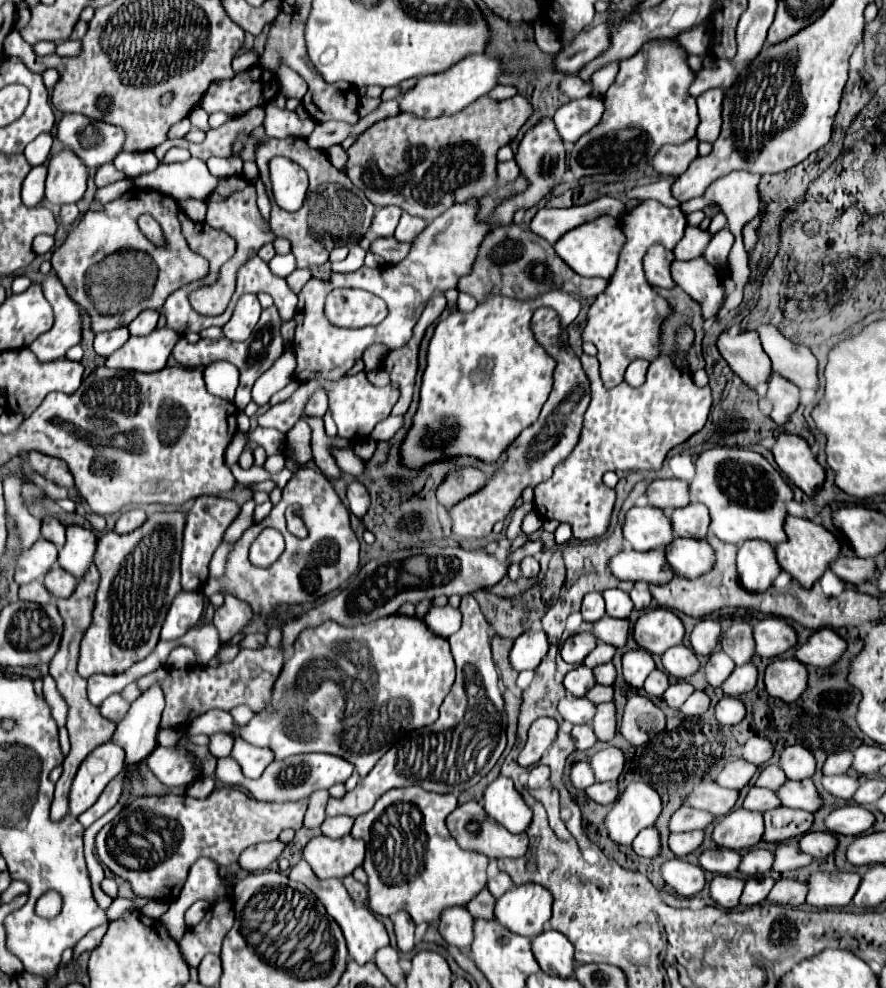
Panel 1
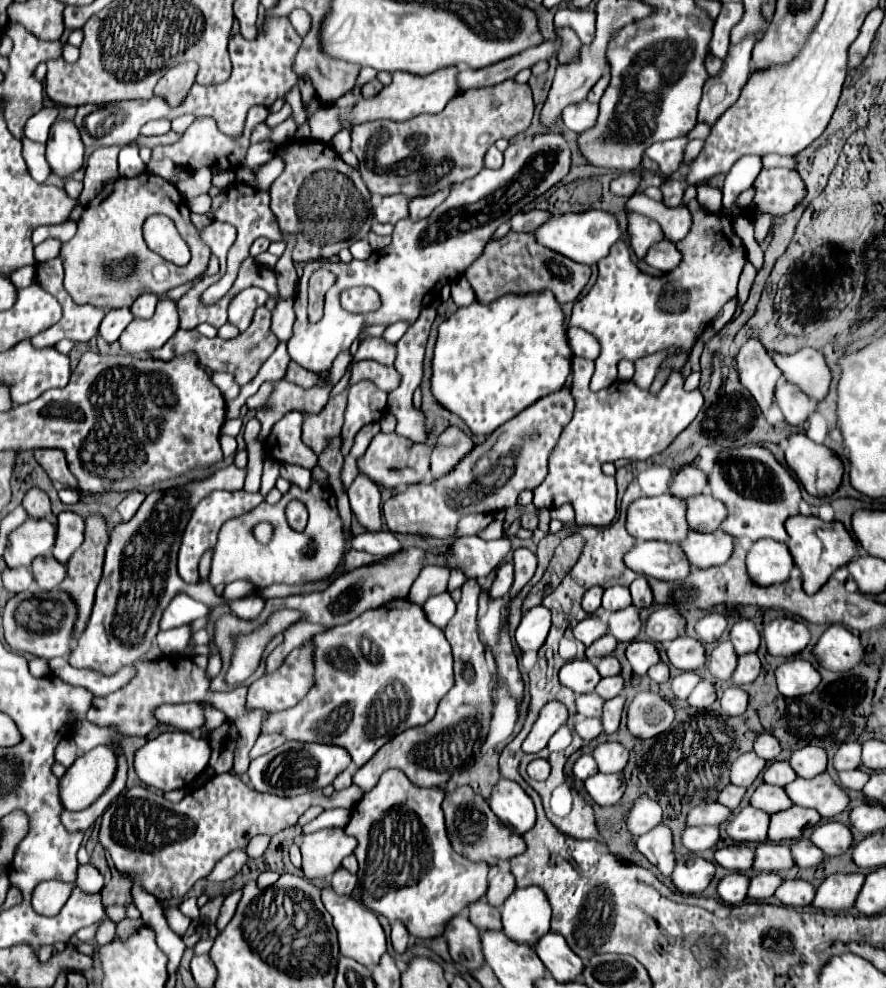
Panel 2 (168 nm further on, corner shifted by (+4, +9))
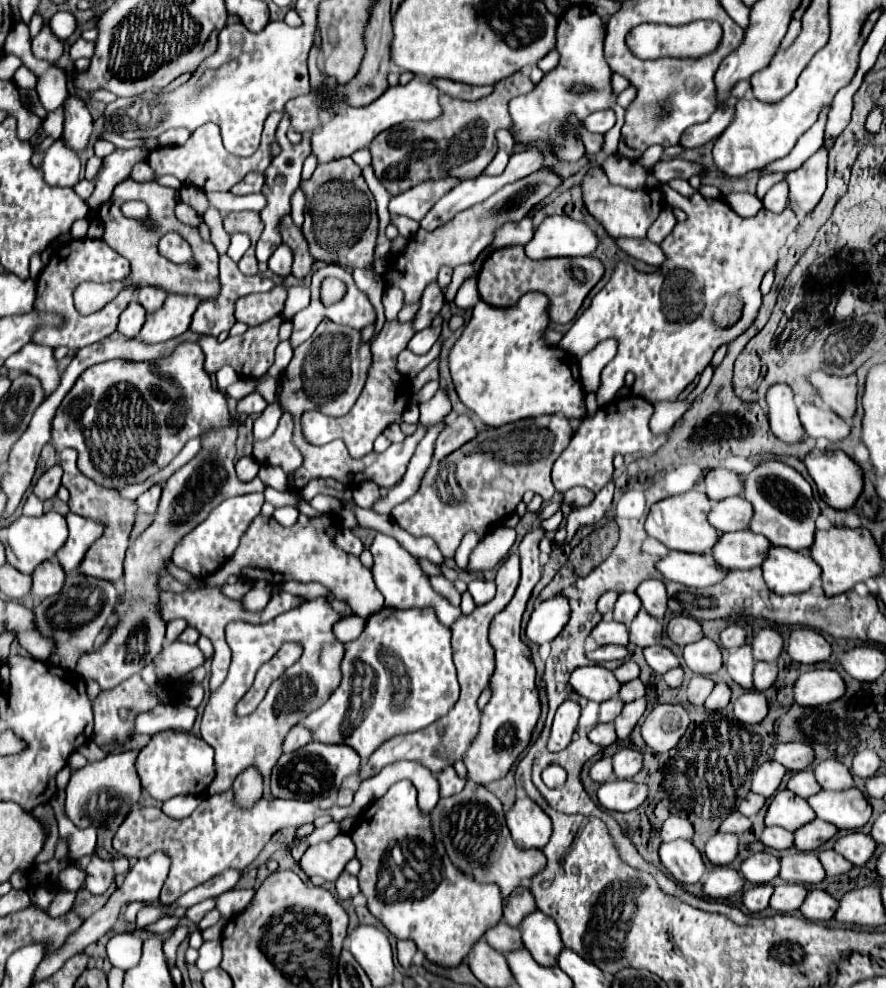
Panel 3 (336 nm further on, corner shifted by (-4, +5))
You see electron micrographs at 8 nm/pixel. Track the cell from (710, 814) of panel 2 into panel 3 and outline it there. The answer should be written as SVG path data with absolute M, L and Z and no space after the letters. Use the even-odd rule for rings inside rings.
M733 813L731 819L725 819L719 827L719 831L725 831L725 833L735 833L735 835L741 835L745 831L751 829L751 819L743 817L741 813Z

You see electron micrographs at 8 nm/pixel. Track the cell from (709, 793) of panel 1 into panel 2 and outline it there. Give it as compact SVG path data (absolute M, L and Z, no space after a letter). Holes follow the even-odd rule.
M727 785L727 787L723 787L723 789L719 791L719 795L717 795L717 803L725 805L725 807L729 807L729 809L735 809L735 807L739 807L743 795L745 795L745 787Z

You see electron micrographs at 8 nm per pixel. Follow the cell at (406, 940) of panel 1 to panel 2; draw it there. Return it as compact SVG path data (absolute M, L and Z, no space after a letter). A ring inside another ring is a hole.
M393 921L391 927L393 927L393 931L391 931L393 949L397 953L403 953L407 949L407 943L409 943L409 931L407 931L407 927L401 921Z

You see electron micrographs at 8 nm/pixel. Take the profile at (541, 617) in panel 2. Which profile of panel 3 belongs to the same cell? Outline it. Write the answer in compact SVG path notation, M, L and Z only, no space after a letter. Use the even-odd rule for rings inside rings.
M557 593L551 599L541 601L527 623L527 637L539 645L553 641L555 635L567 625L569 615L569 599L563 593Z

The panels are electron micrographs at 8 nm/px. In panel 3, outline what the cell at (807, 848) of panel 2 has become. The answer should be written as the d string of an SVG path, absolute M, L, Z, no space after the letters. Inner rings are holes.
M821 851L819 859L821 859L827 875L843 875L843 873L849 873L853 869L853 863L847 861L837 851Z

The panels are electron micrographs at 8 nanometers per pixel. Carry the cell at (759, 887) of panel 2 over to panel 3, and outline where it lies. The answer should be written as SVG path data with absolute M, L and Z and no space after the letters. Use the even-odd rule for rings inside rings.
M779 885L775 887L773 899L771 899L771 909L779 913L795 913L803 905L809 889L805 885Z

